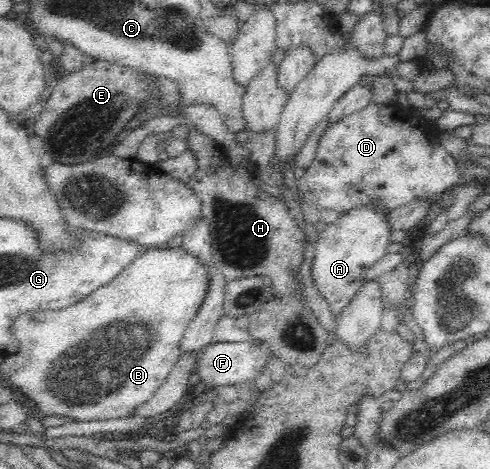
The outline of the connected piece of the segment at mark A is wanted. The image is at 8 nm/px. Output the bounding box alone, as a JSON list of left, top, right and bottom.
[311,207,391,317]

